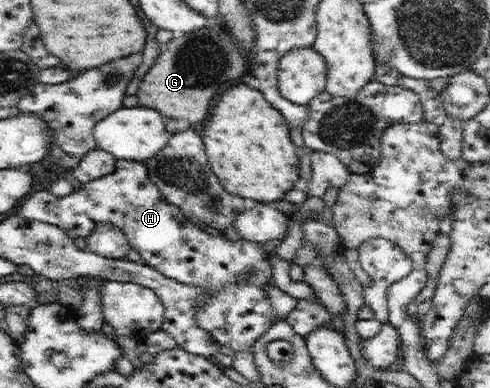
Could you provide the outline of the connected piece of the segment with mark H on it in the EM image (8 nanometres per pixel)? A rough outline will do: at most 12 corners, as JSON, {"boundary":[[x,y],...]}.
{"boundary":[[140,161],[20,215],[86,239],[120,228],[142,263],[203,287],[197,324],[252,351],[277,318],[273,252],[213,236]]}

